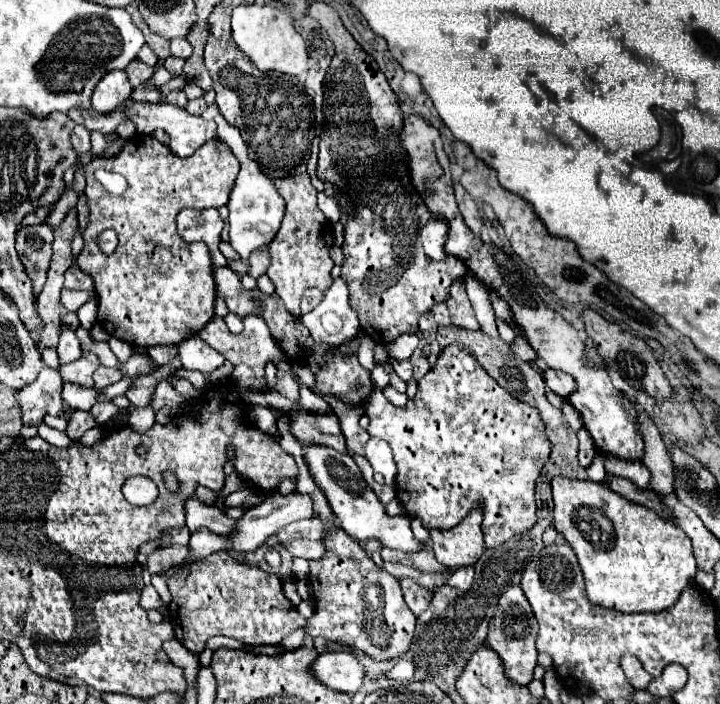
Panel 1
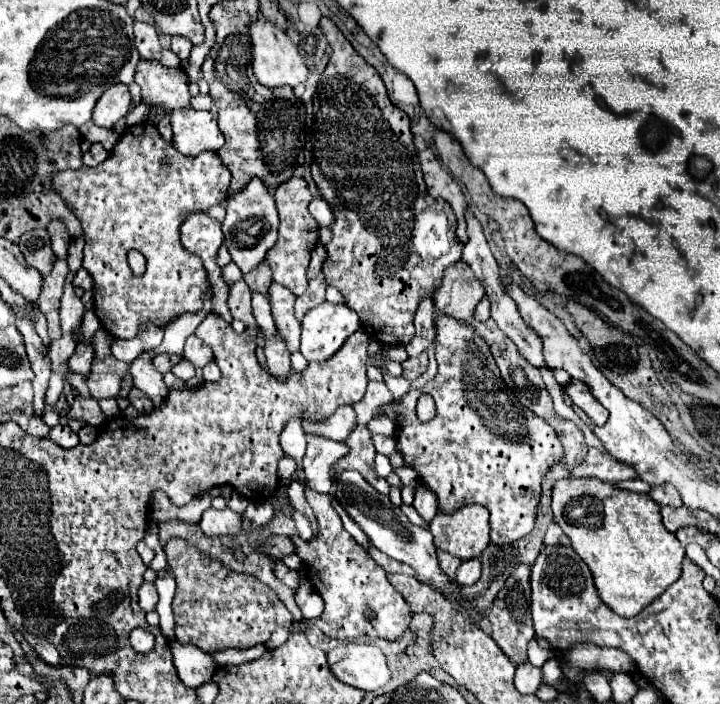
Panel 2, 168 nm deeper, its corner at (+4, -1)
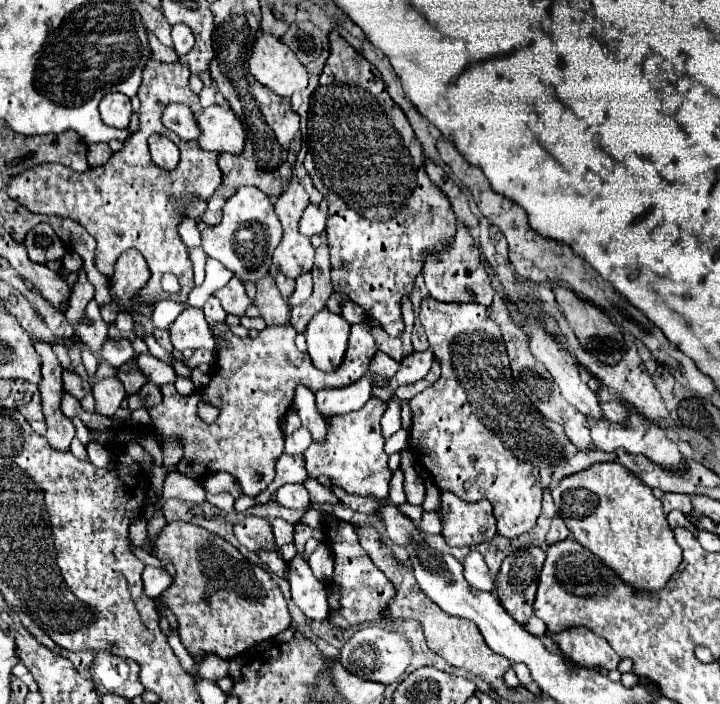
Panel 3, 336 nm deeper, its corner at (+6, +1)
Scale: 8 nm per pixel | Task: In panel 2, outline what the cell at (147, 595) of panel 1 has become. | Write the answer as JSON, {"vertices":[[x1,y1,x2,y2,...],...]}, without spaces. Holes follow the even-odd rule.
{"vertices":[[144,582,140,586,140,592,138,592,138,604,144,612,152,612,156,610,156,604,158,604,158,592,154,588,152,582]]}

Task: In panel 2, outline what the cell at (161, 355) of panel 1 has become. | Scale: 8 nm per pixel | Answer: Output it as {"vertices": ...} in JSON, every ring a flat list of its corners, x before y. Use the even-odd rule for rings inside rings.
{"vertices":[[178,362,178,364,172,366,172,374,178,376,178,378,182,378,186,382,186,380,190,380,194,376,194,366,186,364,186,362]]}

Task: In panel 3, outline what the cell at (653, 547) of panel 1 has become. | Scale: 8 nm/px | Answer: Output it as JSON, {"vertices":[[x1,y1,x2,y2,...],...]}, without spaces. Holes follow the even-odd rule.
{"vertices":[[616,462,592,464,592,468,564,478,552,490,552,498,558,514,564,518,574,540,592,550,596,556,604,558,604,562,608,562,612,570,620,572,620,578,624,578,630,586,636,586,638,590,656,590,664,586,664,582,668,582,668,578,682,562,682,550,674,540,672,528,662,512,662,502,652,494,650,486,640,482,628,468]]}

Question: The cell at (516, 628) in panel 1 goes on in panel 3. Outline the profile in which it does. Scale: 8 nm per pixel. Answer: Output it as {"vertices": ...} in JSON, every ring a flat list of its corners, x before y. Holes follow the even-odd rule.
{"vertices":[[538,546,518,548,504,558,496,576,496,594,500,602,504,602,504,608,518,622,526,624,534,614,532,604,544,560,546,552]]}

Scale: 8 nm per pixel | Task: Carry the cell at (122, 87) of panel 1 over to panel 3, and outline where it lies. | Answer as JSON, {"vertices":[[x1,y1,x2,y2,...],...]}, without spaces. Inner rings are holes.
{"vertices":[[114,92,114,94,106,94,104,100,100,102,100,114,102,120,112,126,112,128,128,128,130,116,132,116,132,108,130,108,130,98]]}

